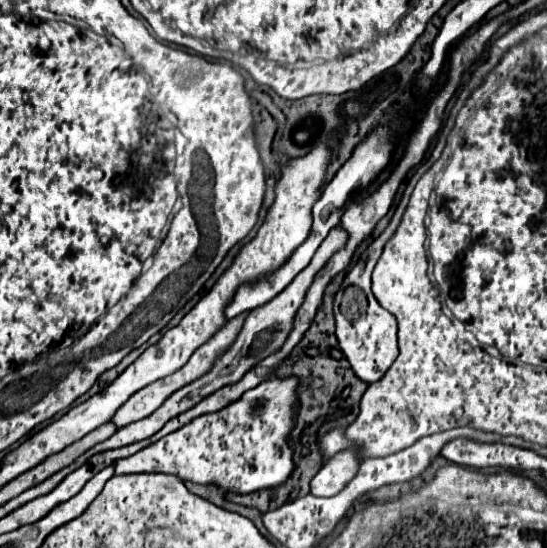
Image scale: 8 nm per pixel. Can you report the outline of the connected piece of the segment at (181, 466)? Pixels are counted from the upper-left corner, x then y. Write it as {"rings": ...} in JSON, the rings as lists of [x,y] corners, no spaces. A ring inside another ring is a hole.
{"rings":[[[296,377],[268,379],[266,383],[246,391],[238,401],[230,403],[222,411],[200,415],[146,449],[116,461],[114,475],[170,473],[182,481],[190,479],[198,485],[216,483],[224,491],[234,493],[252,493],[276,487],[284,483],[294,469],[288,435],[300,409],[296,387]]]}

